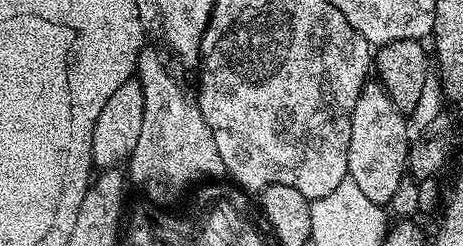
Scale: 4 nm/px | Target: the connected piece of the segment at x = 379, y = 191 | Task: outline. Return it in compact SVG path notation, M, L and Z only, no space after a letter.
M376 80L366 81L351 116L351 148L347 148L347 168L348 178L359 184L359 189L367 195L367 200L384 207L390 205L401 178L407 174L411 149L409 130L411 131L411 126L406 115L395 108L393 98L387 96L381 83Z

